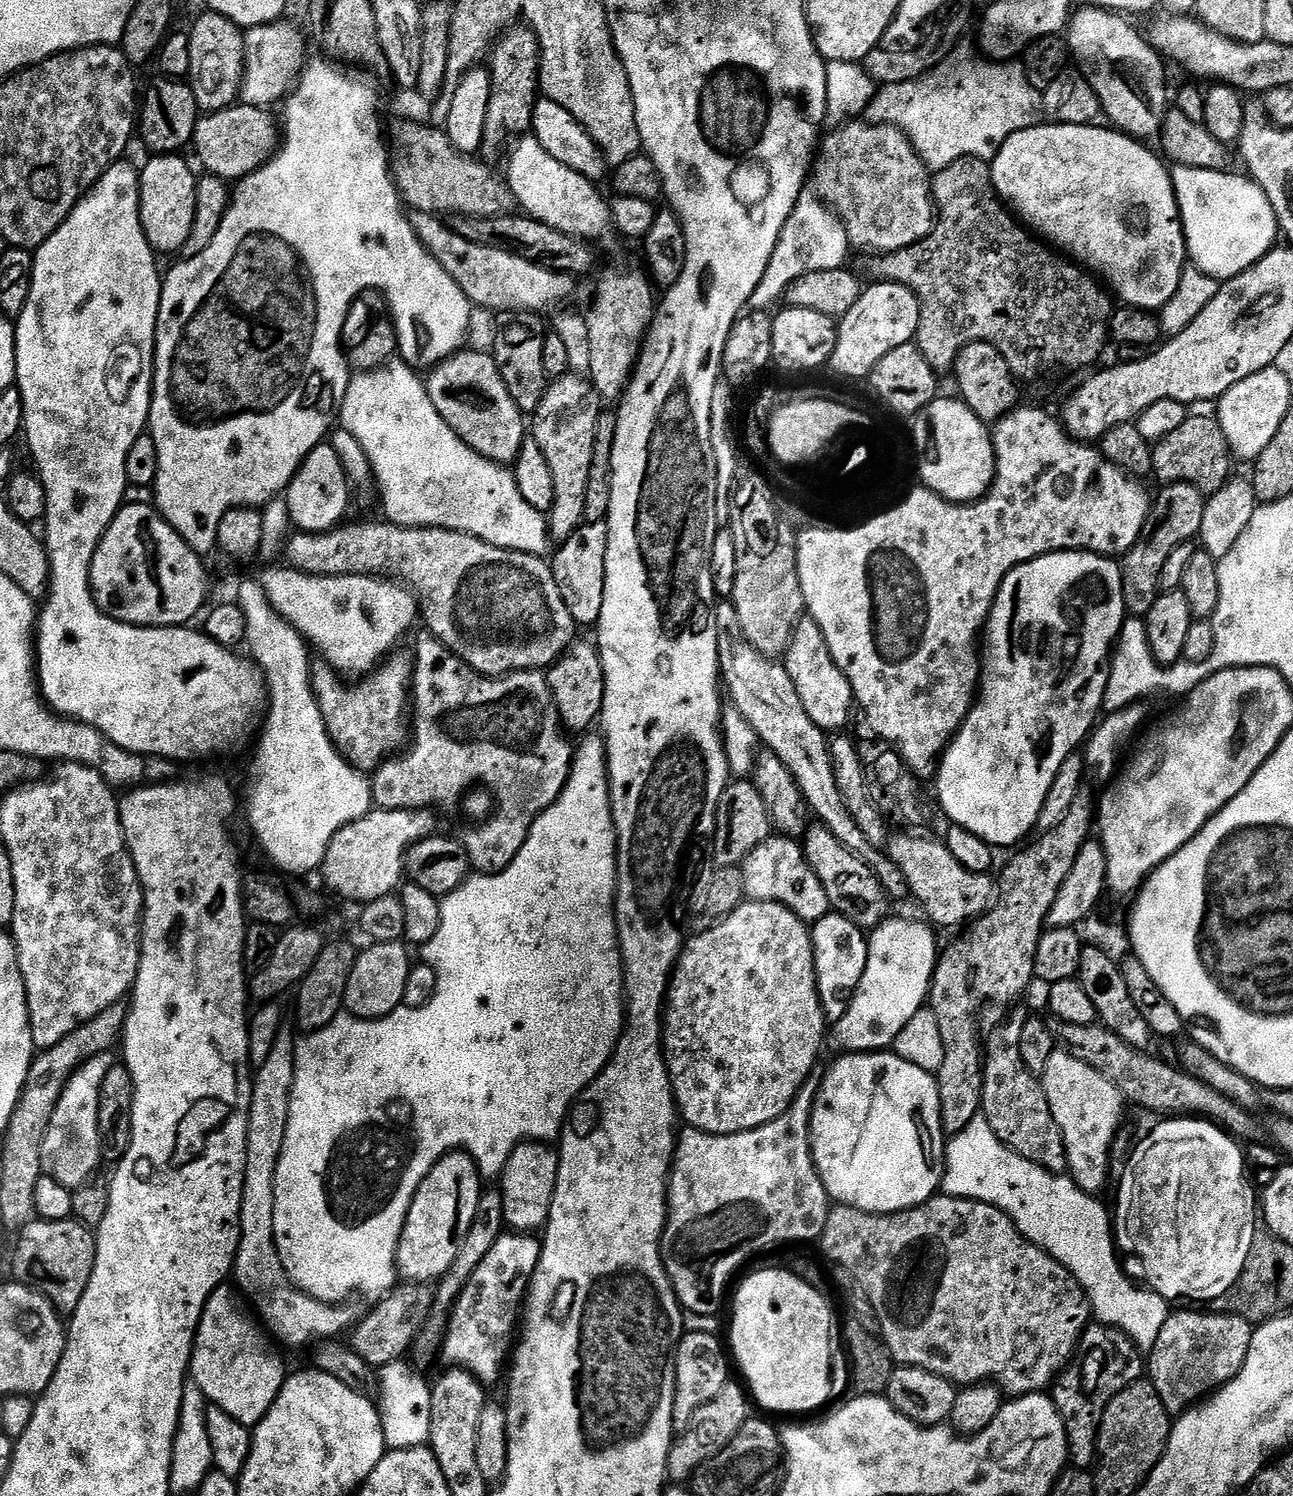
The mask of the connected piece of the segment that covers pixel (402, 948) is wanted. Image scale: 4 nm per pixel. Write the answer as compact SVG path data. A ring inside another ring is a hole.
M395 940L394 942L382 942L381 944L369 943L368 949L361 951L354 962L354 970L350 970L350 982L346 986L344 995L344 1008L351 1015L362 1018L363 1020L381 1020L388 1016L395 1008L401 1007L404 1003L406 994L406 978L410 978L413 957L408 957L407 943Z

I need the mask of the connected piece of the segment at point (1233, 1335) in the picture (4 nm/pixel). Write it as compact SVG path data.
M1192 1310L1169 1315L1158 1342L1146 1356L1146 1372L1169 1416L1176 1418L1201 1398L1228 1384L1242 1370L1250 1350L1254 1324L1228 1310Z

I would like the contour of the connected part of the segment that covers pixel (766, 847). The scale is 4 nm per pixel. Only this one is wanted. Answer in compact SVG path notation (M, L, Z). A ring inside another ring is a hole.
M773 834L760 843L743 861L742 879L744 895L748 900L774 902L786 906L798 919L815 922L829 915L830 905L818 874L808 865L806 852L799 848L795 839L783 834Z

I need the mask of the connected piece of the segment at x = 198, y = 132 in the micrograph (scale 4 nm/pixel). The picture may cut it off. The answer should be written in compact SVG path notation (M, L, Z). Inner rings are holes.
M237 102L231 108L201 115L196 124L191 147L196 147L196 156L207 175L229 182L239 182L252 172L264 167L264 116L265 109Z

